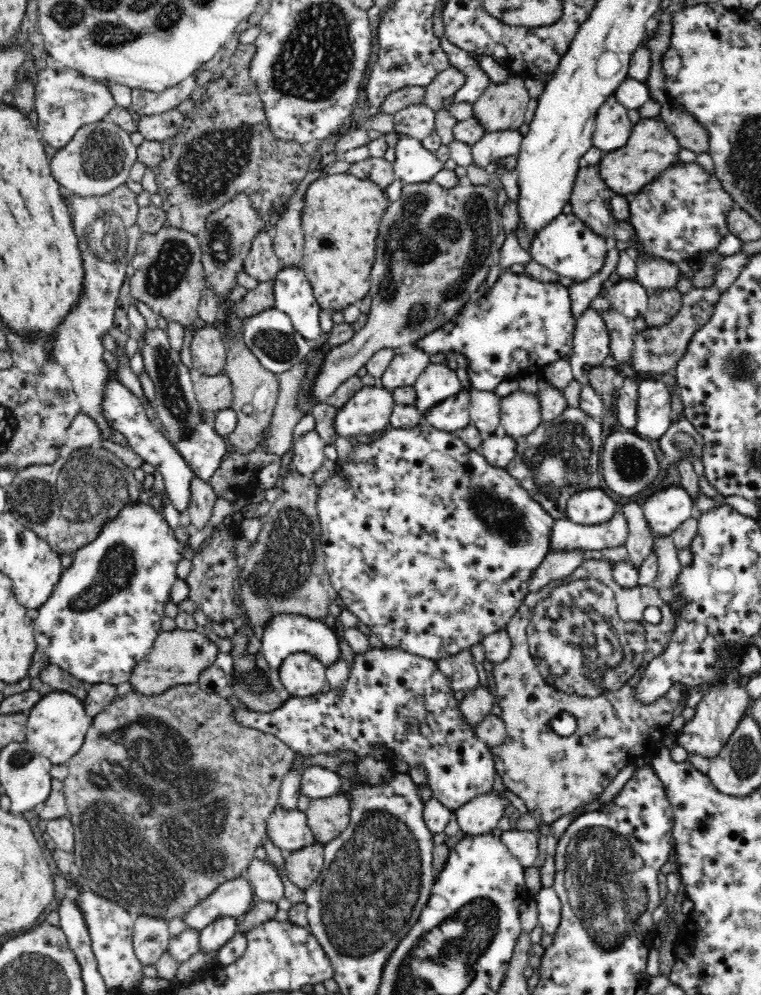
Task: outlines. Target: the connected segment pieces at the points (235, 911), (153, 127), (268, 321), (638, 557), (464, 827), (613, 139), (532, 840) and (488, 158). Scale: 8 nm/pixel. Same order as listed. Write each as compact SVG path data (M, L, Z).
M244 874L224 882L216 888L215 892L212 892L212 895L200 901L192 910L188 910L181 919L190 929L198 931L202 931L216 919L224 918L224 916L240 919L248 913L248 908L251 908L253 896L254 889L248 881L247 874Z
M172 108L164 114L140 116L137 127L145 140L157 140L162 143L164 140L178 134L180 128L183 127L183 120L184 116L175 108Z
M276 307L264 309L254 316L246 317L239 321L239 328L241 329L241 339L250 352L256 356L266 370L276 375L286 372L295 364L302 362L312 347L307 339L296 332L290 317Z
M629 502L621 507L621 511L628 524L627 540L624 546L628 552L629 561L636 568L640 568L642 561L652 553L656 537L648 527L648 520L643 513L642 505Z
M490 790L488 794L480 794L460 808L456 808L457 822L465 836L491 834L500 819L505 817L505 808L509 802L503 793Z
M614 93L598 109L592 144L603 154L626 144L633 127L627 112L628 109L620 104Z
M518 829L503 831L501 841L521 865L525 868L534 867L538 858L537 831L520 831Z
M511 128L488 132L471 146L473 163L480 168L486 168L490 162L503 156L517 155L522 139L520 131Z

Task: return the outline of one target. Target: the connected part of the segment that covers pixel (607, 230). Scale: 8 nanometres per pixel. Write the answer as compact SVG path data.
M598 166L580 167L569 203L573 213L590 227L594 234L606 238L611 244L615 240L616 219L612 216L610 199L614 192L602 180Z

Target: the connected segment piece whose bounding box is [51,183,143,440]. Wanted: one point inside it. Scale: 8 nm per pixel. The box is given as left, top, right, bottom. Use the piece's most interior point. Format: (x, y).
(106, 227)

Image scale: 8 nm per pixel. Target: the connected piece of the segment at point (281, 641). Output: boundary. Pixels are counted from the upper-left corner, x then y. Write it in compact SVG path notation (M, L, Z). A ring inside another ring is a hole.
M276 614L268 620L261 634L262 652L264 658L270 665L273 672L278 672L282 667L282 662L295 652L307 652L316 657L324 667L329 667L340 660L340 646L338 637L332 625L312 620L301 614Z

